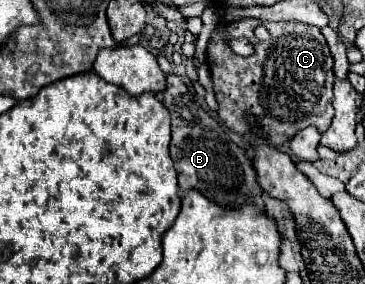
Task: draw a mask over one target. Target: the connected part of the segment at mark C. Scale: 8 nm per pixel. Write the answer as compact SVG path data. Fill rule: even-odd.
M239 20L229 24L223 32L215 30L209 38L207 44L207 66L213 78L213 90L215 90L215 98L219 102L219 118L225 122L227 128L231 128L233 132L241 134L241 136L249 136L251 134L251 116L257 118L263 136L273 144L283 144L285 140L291 140L299 130L307 128L307 126L315 126L321 134L327 130L327 126L331 124L333 118L333 82L335 82L335 74L333 74L333 58L331 52L327 48L327 42L321 34L321 30L317 26L309 26L309 24L299 24L299 22L265 22L263 26L269 30L269 40L259 42L253 34L255 26L262 24L258 20ZM245 36L253 46L255 46L255 54L253 56L237 56L227 42L231 38L241 38Z

